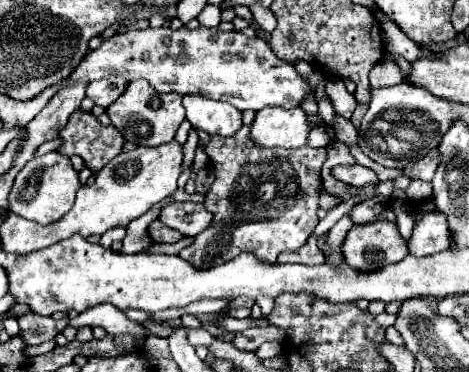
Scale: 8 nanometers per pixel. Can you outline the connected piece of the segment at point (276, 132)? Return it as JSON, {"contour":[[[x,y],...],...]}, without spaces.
{"contour":[[[266,107],[256,113],[250,135],[260,147],[302,147],[308,141],[310,129],[302,109]]]}

